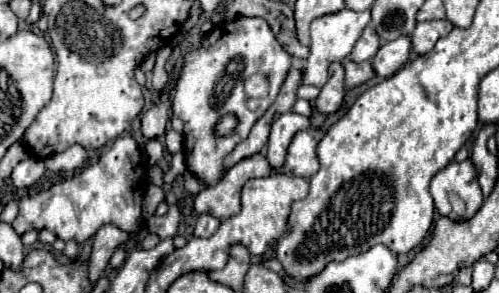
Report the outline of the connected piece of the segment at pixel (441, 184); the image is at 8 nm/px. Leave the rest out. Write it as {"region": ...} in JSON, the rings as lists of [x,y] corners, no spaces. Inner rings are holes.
{"region":[[[451,161],[431,179],[431,197],[439,215],[455,221],[469,219],[483,203],[481,189],[477,185],[477,173],[469,161]]]}

